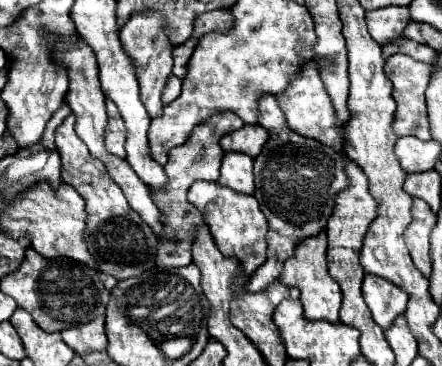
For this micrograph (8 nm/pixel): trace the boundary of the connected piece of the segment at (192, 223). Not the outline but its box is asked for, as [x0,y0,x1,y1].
[154,112,244,270]

